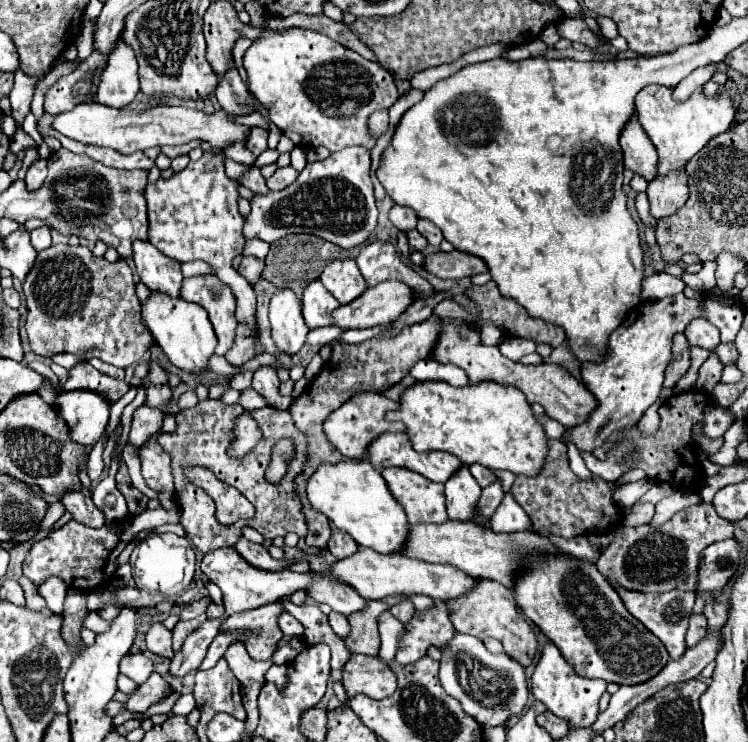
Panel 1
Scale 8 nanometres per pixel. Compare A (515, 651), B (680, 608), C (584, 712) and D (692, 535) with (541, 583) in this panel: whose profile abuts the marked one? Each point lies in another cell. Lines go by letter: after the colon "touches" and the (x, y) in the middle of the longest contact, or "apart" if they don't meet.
A: touches (518, 606)
B: touches (643, 624)
C: touches (574, 667)
D: touches (604, 577)

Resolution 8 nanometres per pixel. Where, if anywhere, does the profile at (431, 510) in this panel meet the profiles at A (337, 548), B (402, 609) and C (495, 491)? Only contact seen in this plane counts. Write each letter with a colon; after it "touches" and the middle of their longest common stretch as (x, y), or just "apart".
A: apart
B: apart
C: apart

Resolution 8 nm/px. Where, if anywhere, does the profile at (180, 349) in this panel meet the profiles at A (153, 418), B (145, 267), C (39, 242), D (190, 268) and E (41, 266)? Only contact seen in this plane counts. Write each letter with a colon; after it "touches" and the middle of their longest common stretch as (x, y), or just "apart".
A: apart
B: touches (165, 294)
C: apart
D: apart
E: touches (140, 311)

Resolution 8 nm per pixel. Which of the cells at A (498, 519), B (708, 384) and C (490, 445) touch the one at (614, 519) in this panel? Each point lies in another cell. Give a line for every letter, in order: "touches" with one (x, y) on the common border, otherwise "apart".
A: touches (522, 508)
B: apart
C: touches (543, 463)

